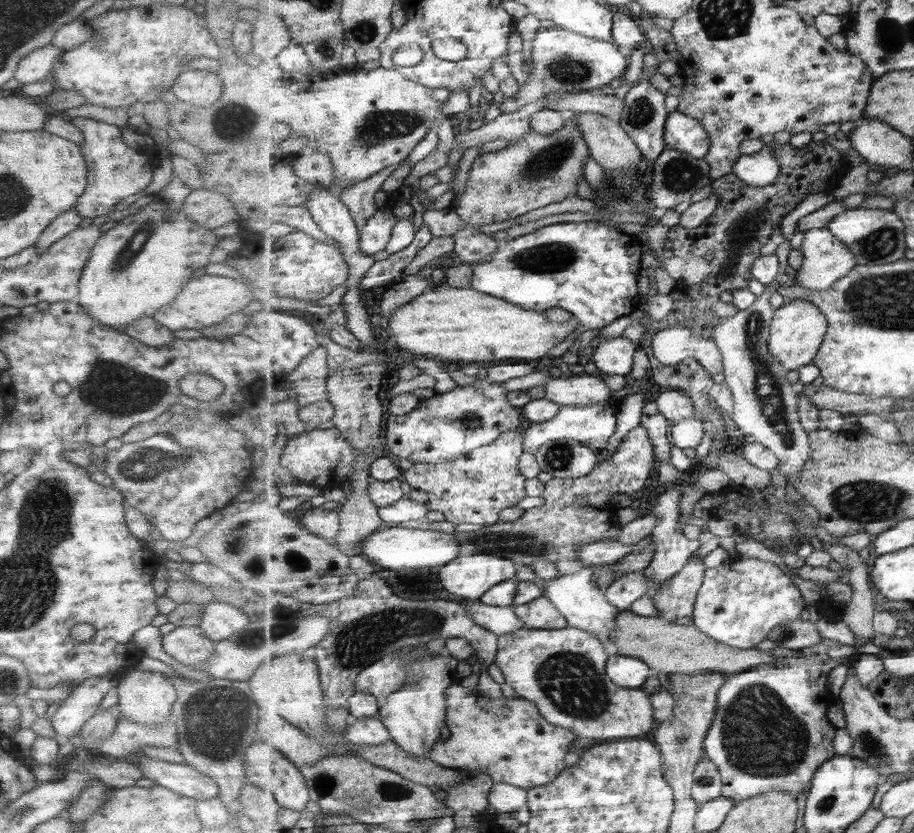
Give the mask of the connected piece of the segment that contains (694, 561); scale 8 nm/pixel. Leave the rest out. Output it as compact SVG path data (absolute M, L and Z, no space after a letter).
M695 554L685 569L671 581L657 585L653 579L647 579L647 595L659 610L659 617L669 622L675 622L675 618L692 617L706 578L706 570L704 558Z

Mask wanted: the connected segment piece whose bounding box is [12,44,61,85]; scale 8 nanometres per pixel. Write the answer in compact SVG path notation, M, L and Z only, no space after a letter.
M46 45L32 52L18 61L12 78L21 85L29 85L45 79L49 76L53 64L59 56L58 48Z

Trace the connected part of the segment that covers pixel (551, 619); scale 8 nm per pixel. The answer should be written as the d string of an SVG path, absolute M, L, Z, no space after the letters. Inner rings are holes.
M537 598L533 602L516 606L519 618L525 621L528 629L562 629L568 627L568 620L551 600Z

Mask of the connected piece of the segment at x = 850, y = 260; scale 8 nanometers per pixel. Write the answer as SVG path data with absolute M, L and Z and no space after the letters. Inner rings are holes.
M815 227L803 232L804 243L800 250L804 254L804 263L800 268L795 268L795 279L785 280L787 283L808 288L812 291L827 290L838 280L847 276L858 265L854 252L850 251L851 248L827 230L827 228Z

